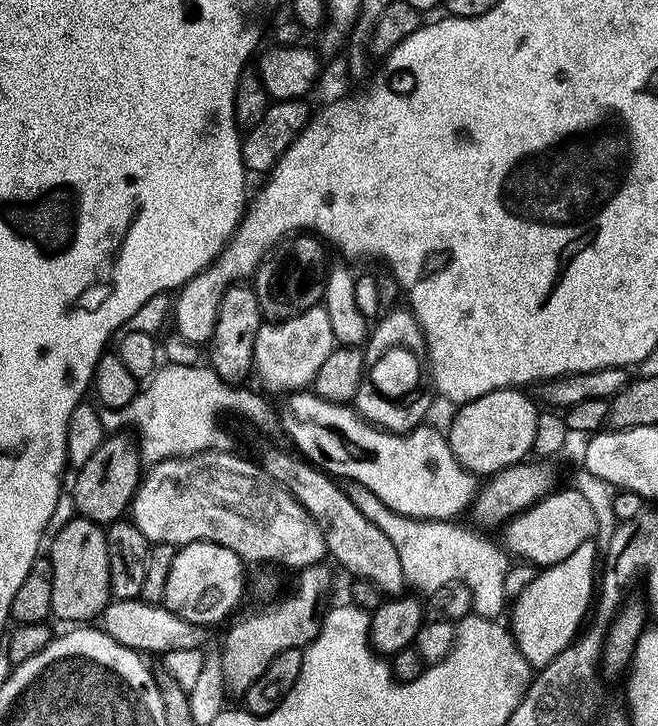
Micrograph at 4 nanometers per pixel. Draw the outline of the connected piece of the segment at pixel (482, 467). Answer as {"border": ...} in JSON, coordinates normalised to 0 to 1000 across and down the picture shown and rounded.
{"border":[[[789,533],[758,534],[745,543],[733,543],[720,548],[711,556],[701,556],[693,563],[693,574],[678,591],[678,605],[690,631],[710,650],[716,650],[729,658],[740,658],[751,650],[760,650],[764,645],[774,645],[778,639],[792,638],[796,627],[809,623],[812,595],[818,562],[809,558],[802,545],[795,545]]]}

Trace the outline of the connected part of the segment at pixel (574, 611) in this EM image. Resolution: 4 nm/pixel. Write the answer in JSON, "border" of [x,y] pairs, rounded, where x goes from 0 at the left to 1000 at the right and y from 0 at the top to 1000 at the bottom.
{"border":[[[895,747],[880,752],[863,769],[845,778],[836,778],[825,785],[816,787],[812,802],[793,813],[790,821],[783,822],[778,840],[778,860],[775,869],[778,877],[784,882],[784,888],[790,898],[801,906],[804,915],[810,917],[825,917],[834,915],[848,901],[854,901],[874,883],[878,872],[883,869],[888,851],[888,842],[895,842],[897,833],[903,826],[903,795],[909,788],[909,766],[906,771],[904,748]]]}

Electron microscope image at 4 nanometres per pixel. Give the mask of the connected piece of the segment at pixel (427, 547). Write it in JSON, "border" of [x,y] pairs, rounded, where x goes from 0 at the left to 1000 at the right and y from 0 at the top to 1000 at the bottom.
{"border":[[[546,674],[543,679],[536,682],[541,700],[559,718],[568,719],[593,741],[593,747],[599,748],[599,755],[605,759],[606,773],[611,775],[616,803],[625,811],[628,809],[628,814],[641,815],[643,820],[649,821],[678,806],[702,802],[716,815],[716,842],[722,847],[742,853],[760,850],[766,835],[769,837],[772,832],[772,822],[767,818],[767,799],[778,778],[777,770],[767,759],[760,755],[758,759],[751,748],[693,723],[691,718],[623,715],[620,711],[606,709],[593,702],[568,679],[558,674]]]}

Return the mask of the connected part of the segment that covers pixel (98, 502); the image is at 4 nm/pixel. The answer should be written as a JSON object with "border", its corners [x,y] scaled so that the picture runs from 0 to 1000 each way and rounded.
{"border":[[[166,599],[129,639],[114,646],[116,663],[109,667],[106,682],[126,715],[163,725],[196,704],[201,686],[216,665],[213,620],[208,607],[196,601]]]}

